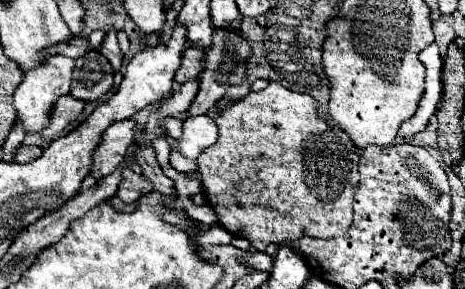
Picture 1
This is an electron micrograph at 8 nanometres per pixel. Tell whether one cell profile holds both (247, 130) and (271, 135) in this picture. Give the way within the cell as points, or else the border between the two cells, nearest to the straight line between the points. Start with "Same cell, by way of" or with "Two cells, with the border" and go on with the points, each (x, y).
Same cell, by way of (258, 134)

